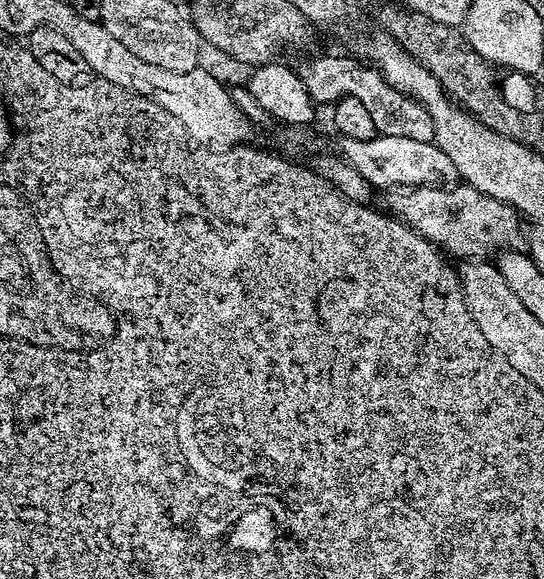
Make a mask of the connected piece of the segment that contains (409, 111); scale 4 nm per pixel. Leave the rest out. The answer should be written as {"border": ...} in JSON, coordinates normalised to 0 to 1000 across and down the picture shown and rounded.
{"border":[[[581,97],[566,104],[548,117],[555,142],[568,159],[570,169],[583,181],[616,181],[619,173],[636,169],[658,169],[673,190],[680,190],[680,204],[688,204],[688,218],[700,235],[722,235],[724,238],[756,238],[768,245],[798,244],[798,204],[761,169],[724,155],[717,142],[693,117],[678,114],[667,102],[653,104],[647,97]]]}

